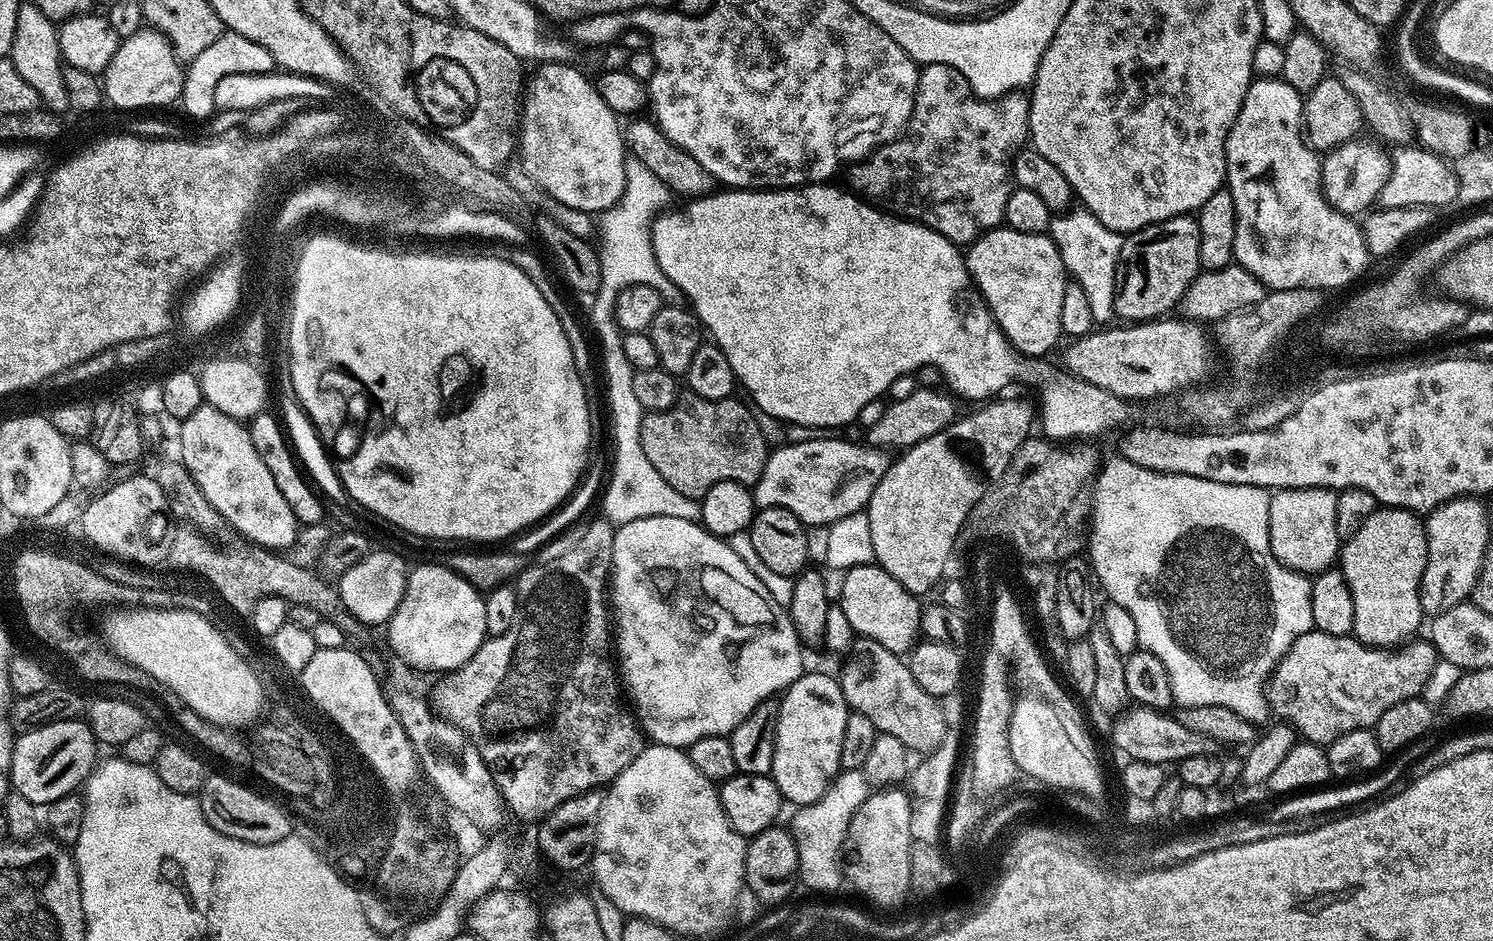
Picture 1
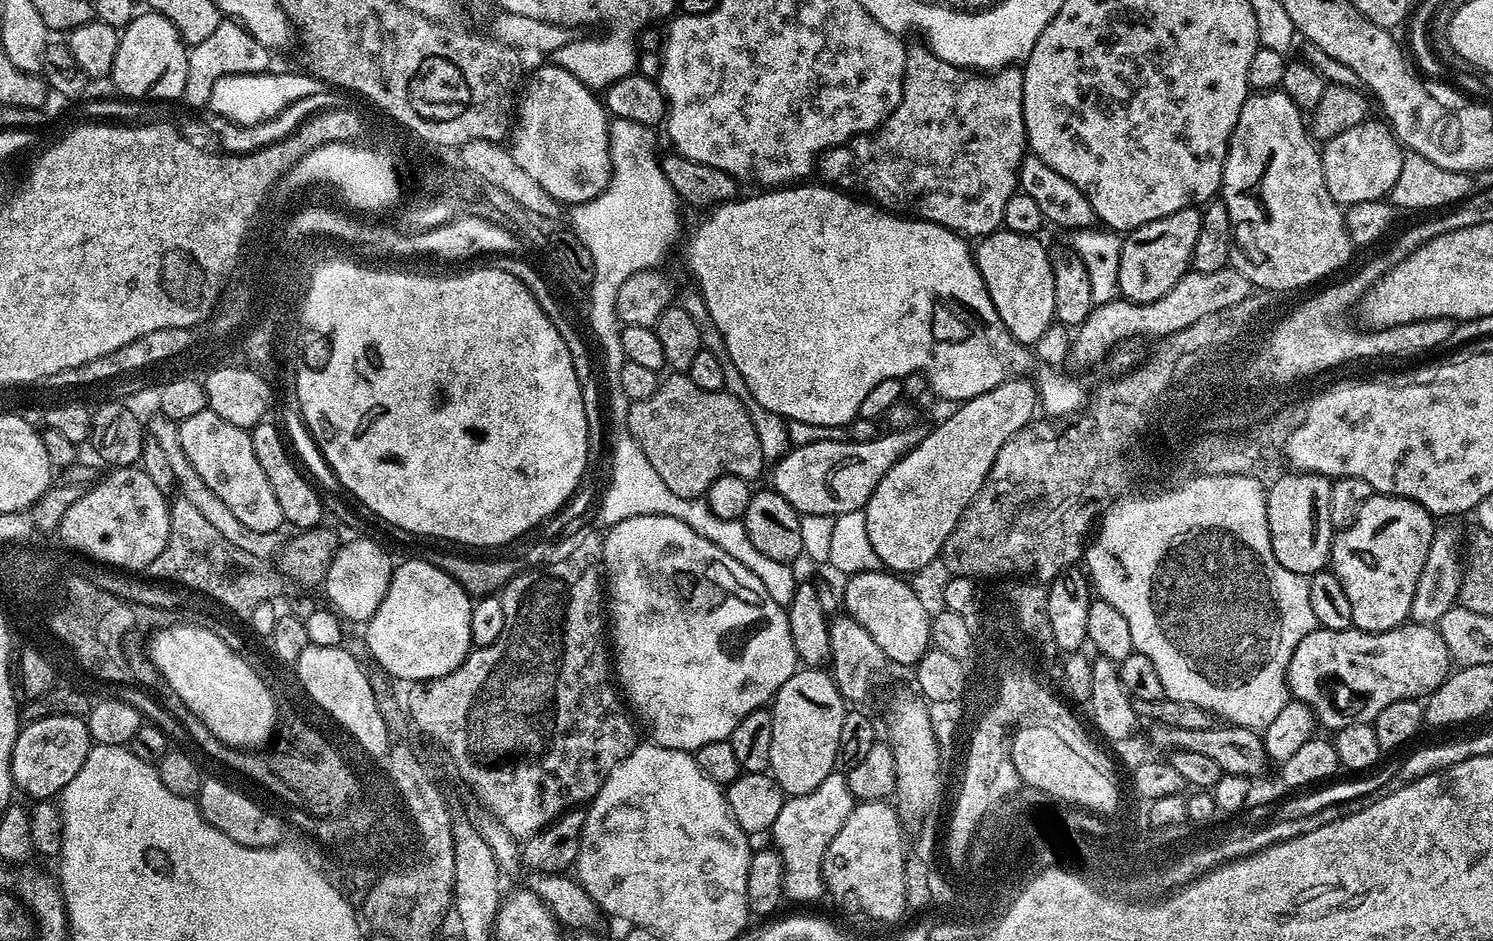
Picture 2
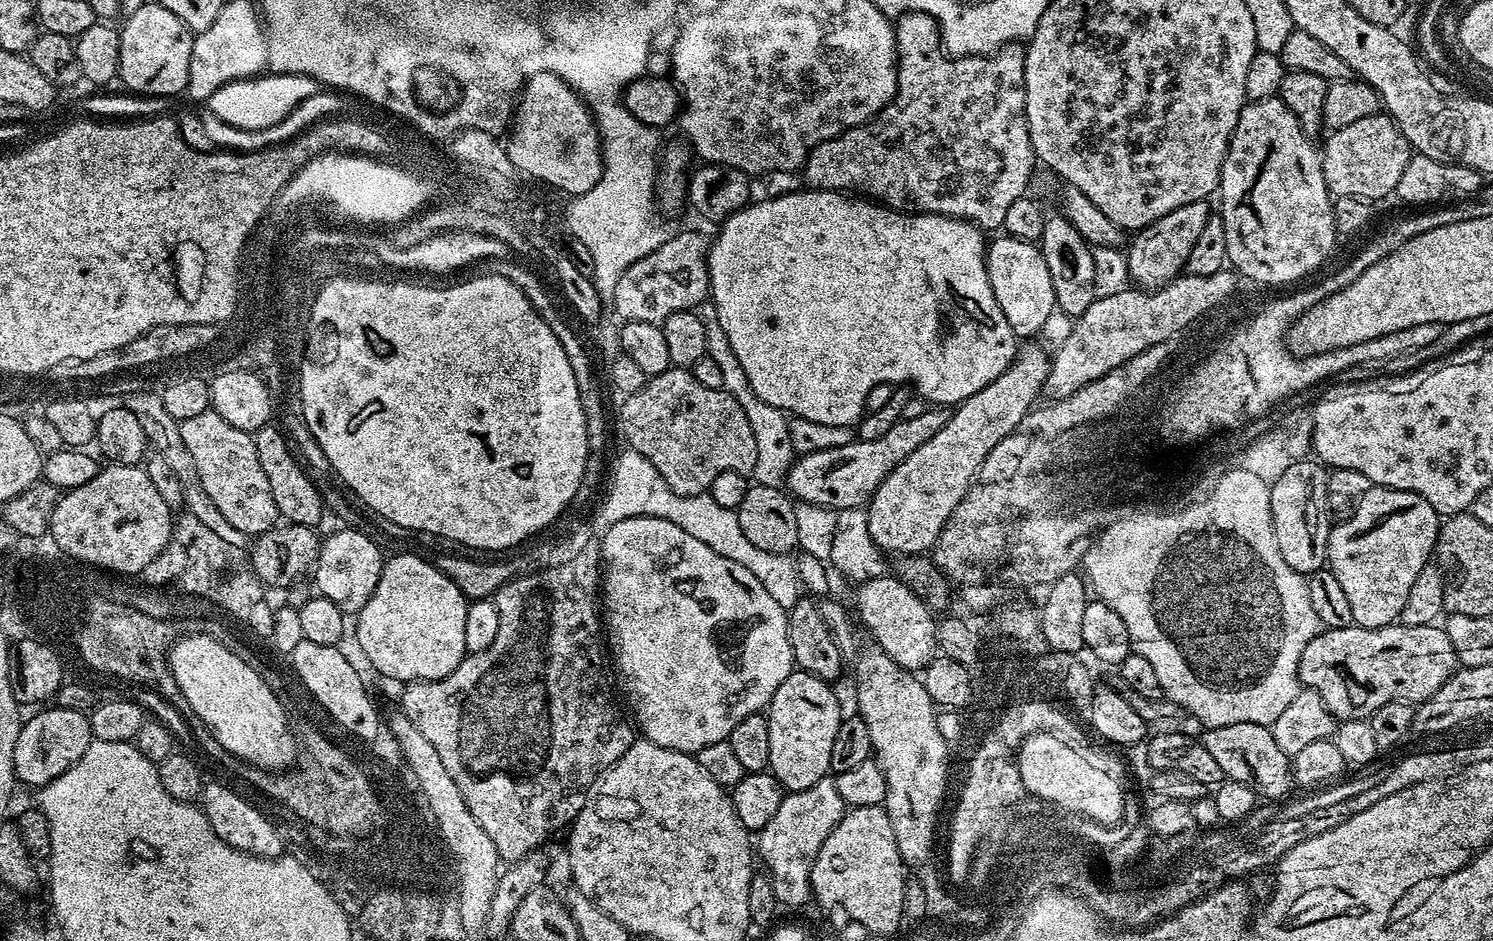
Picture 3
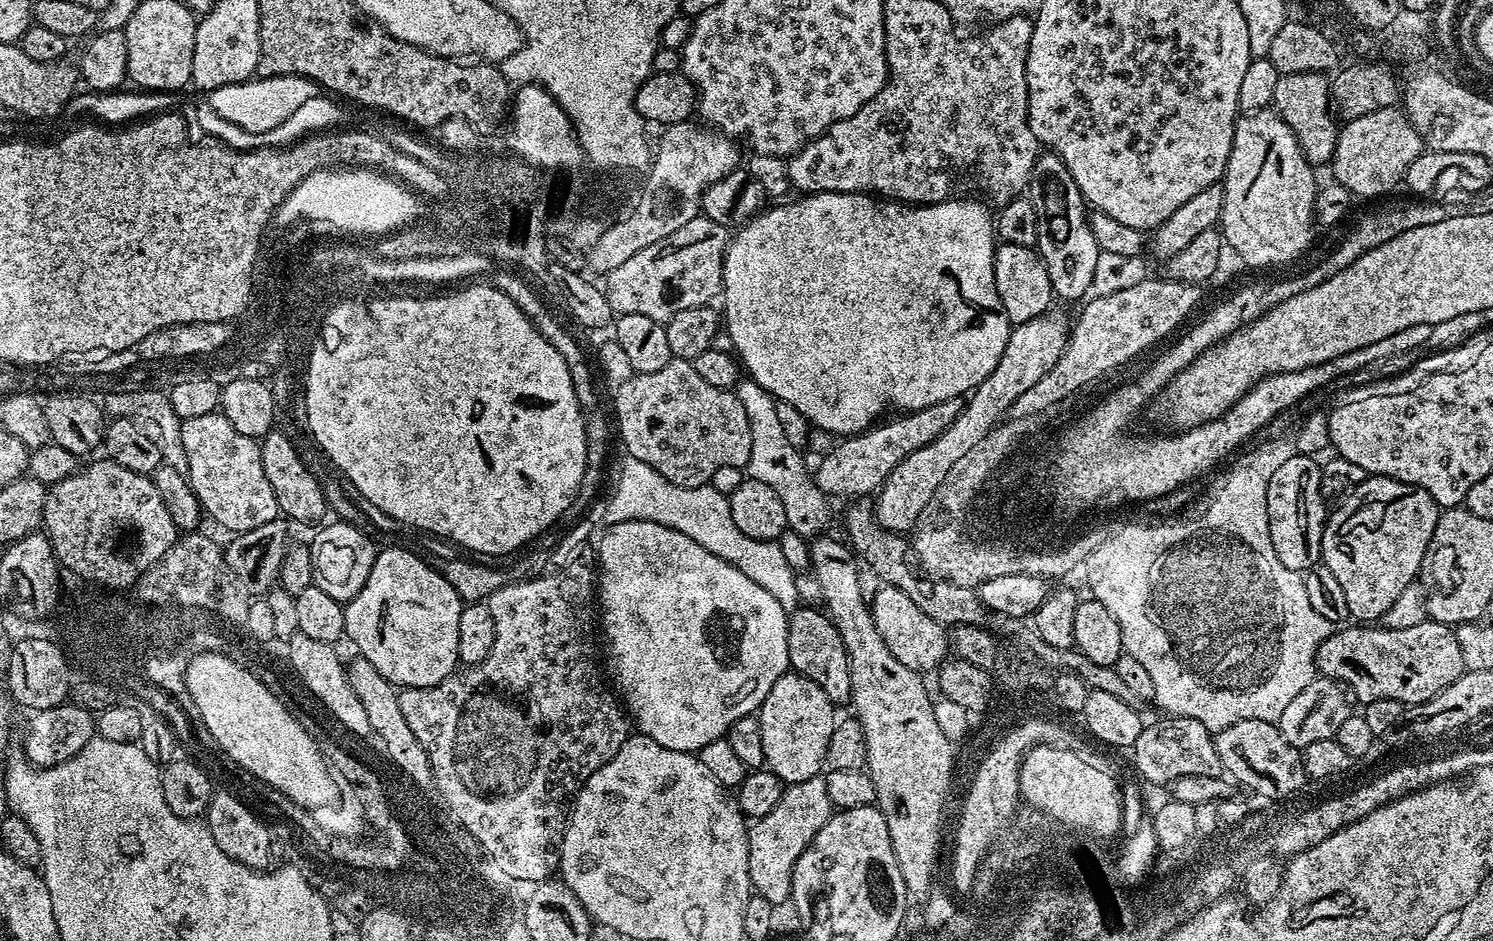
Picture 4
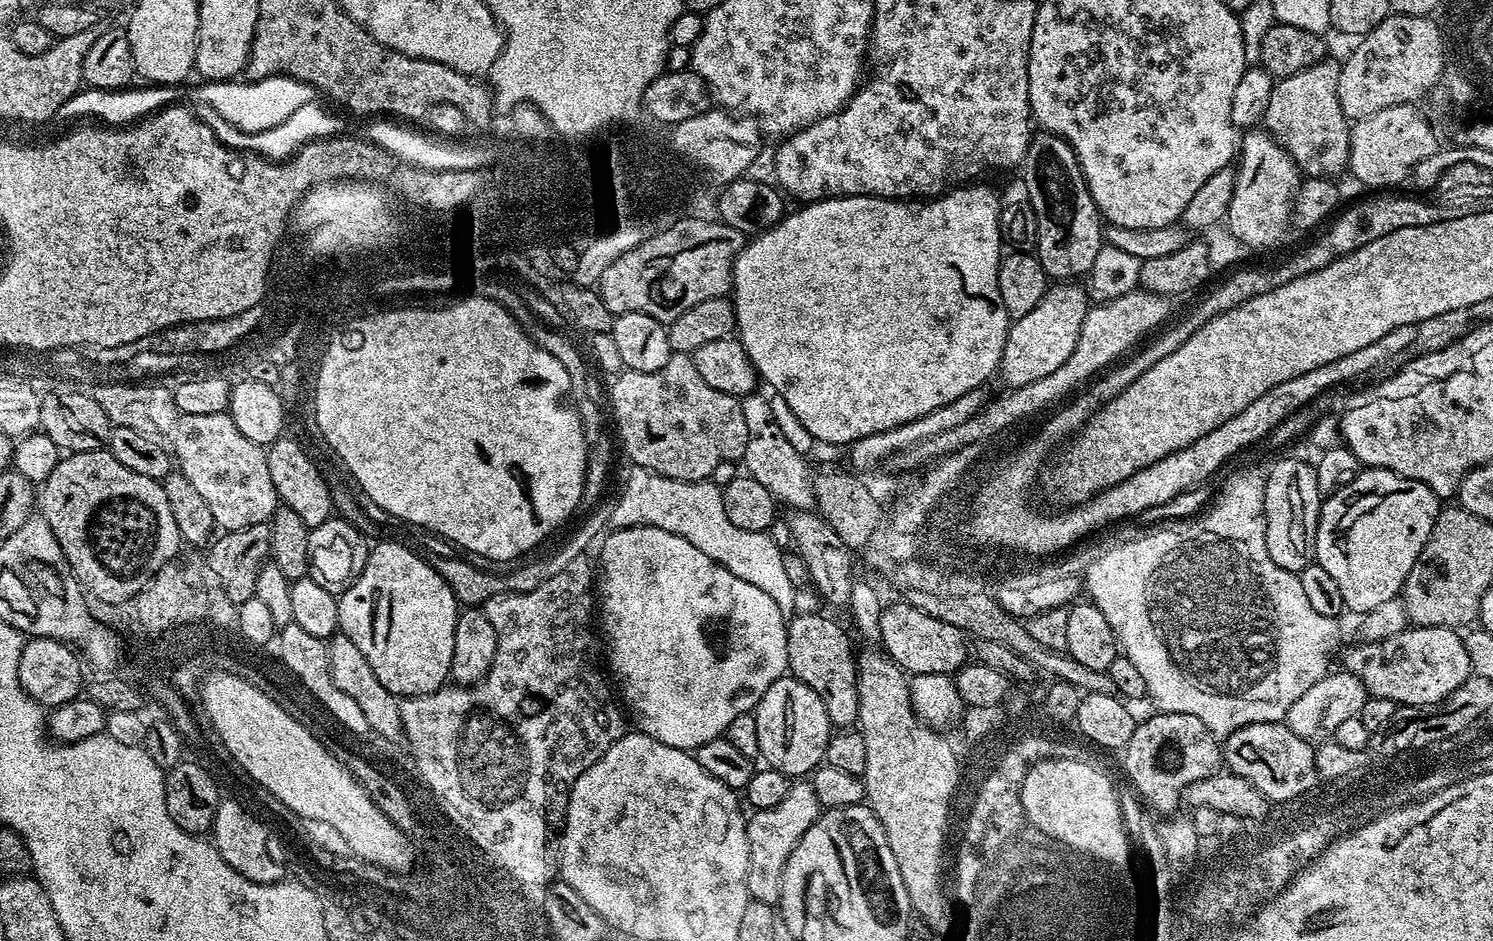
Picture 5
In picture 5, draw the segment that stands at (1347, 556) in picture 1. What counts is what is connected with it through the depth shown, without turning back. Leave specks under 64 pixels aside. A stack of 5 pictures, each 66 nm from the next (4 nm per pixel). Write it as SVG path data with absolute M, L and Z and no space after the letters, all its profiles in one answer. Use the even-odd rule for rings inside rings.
M1365 467L1354 482L1346 482L1346 486L1323 497L1314 560L1334 578L1349 613L1369 612L1401 595L1441 507L1430 486L1385 468Z

